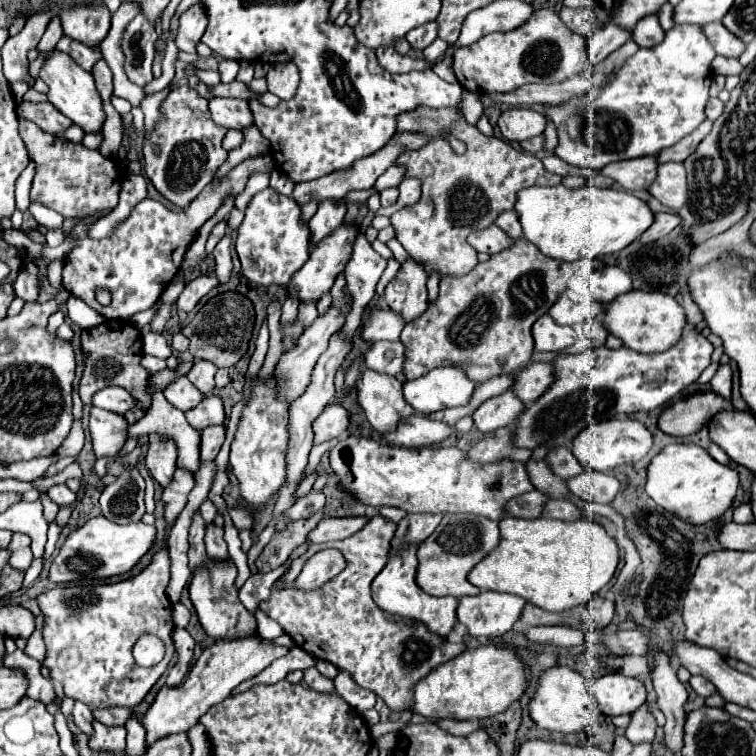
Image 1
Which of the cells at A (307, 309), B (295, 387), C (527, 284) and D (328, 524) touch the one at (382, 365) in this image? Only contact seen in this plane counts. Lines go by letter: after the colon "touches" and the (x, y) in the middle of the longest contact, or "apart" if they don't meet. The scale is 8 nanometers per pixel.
A: apart
B: apart
C: touches (403, 354)
D: apart

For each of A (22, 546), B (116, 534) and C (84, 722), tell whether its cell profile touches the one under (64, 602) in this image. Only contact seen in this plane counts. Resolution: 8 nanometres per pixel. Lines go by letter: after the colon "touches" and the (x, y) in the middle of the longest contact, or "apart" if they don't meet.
A: apart
B: touches (76, 582)
C: touches (85, 705)

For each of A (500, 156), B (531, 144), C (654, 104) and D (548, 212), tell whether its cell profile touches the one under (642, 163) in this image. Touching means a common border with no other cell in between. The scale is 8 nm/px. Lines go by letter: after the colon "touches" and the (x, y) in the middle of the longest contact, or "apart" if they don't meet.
A: apart
B: apart
C: touches (627, 159)
D: touches (625, 189)

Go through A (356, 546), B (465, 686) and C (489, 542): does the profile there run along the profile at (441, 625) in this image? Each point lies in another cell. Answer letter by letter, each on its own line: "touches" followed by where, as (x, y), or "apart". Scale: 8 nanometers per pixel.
A: touches (396, 615)
B: apart
C: touches (422, 588)

